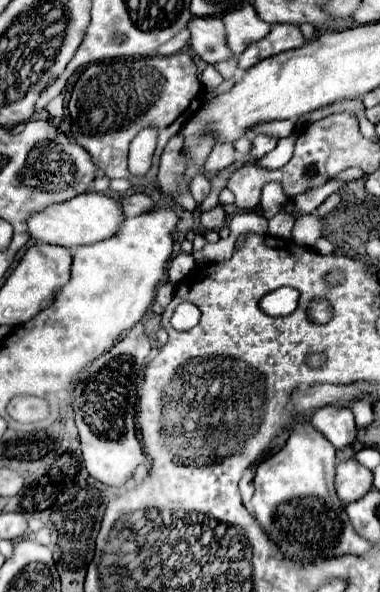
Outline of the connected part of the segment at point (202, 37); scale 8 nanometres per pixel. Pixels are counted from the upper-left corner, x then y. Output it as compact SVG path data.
M195 16L189 20L187 28L191 32L189 46L201 60L215 64L215 62L221 62L221 60L227 60L233 56L225 44L225 28L219 18L215 18L215 16L197 18Z

